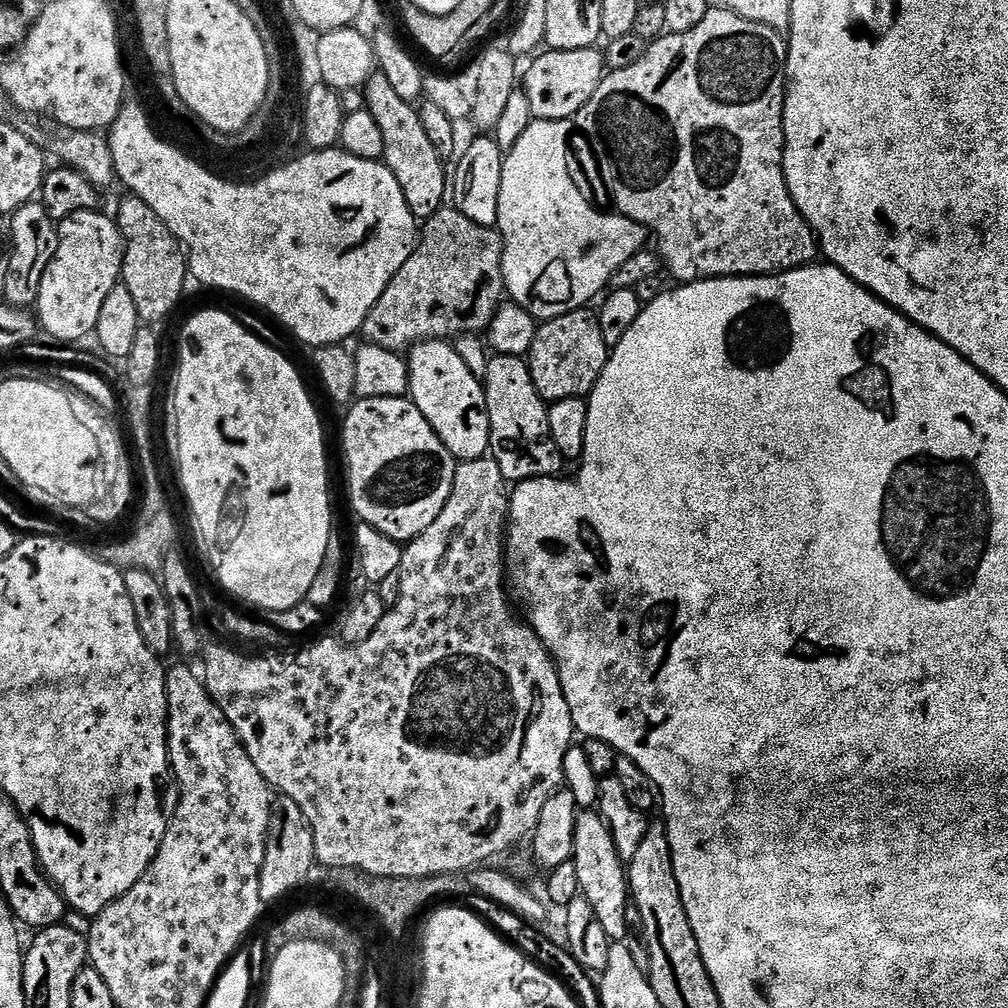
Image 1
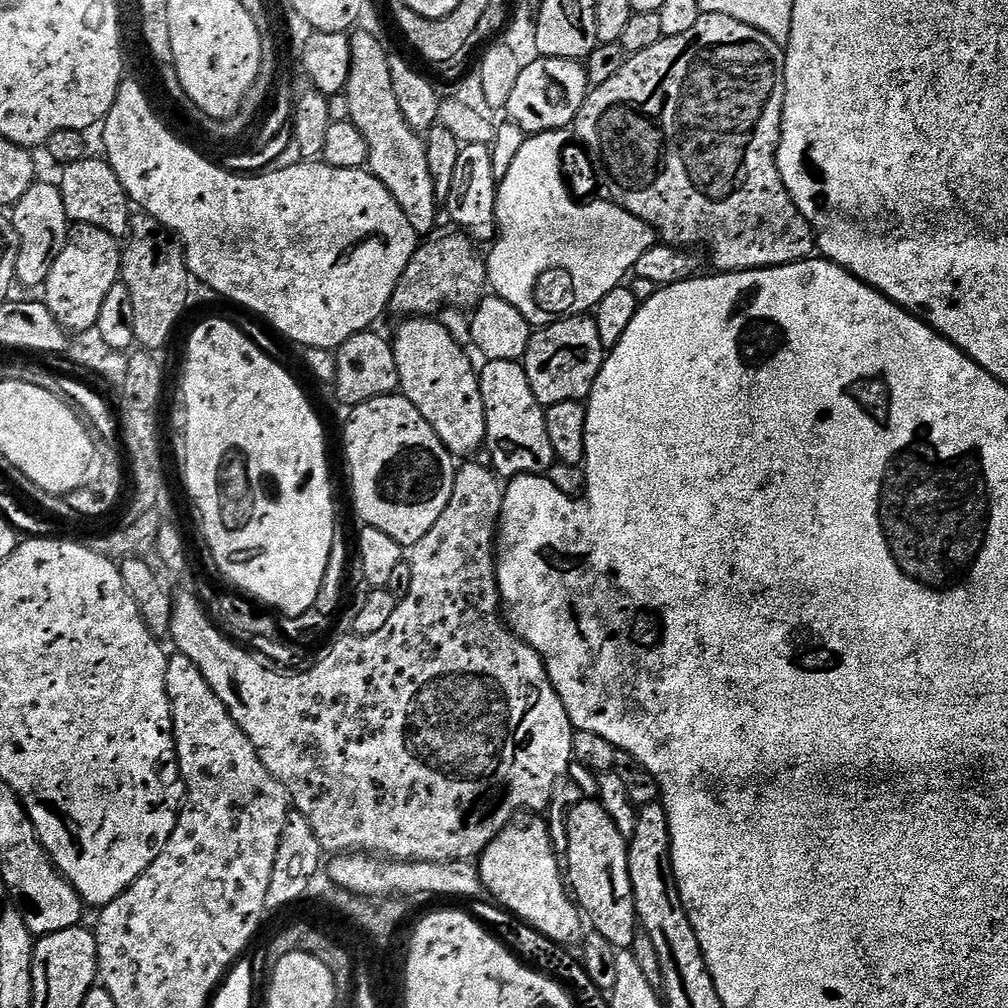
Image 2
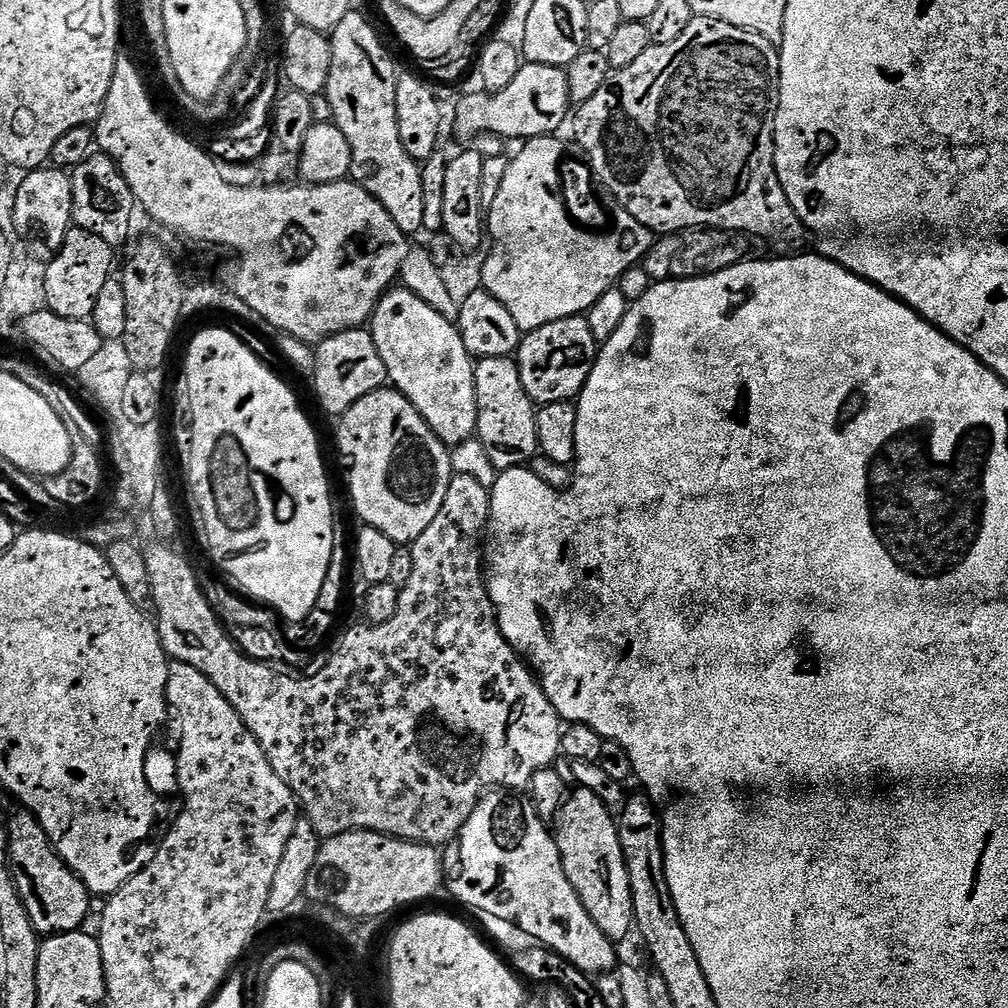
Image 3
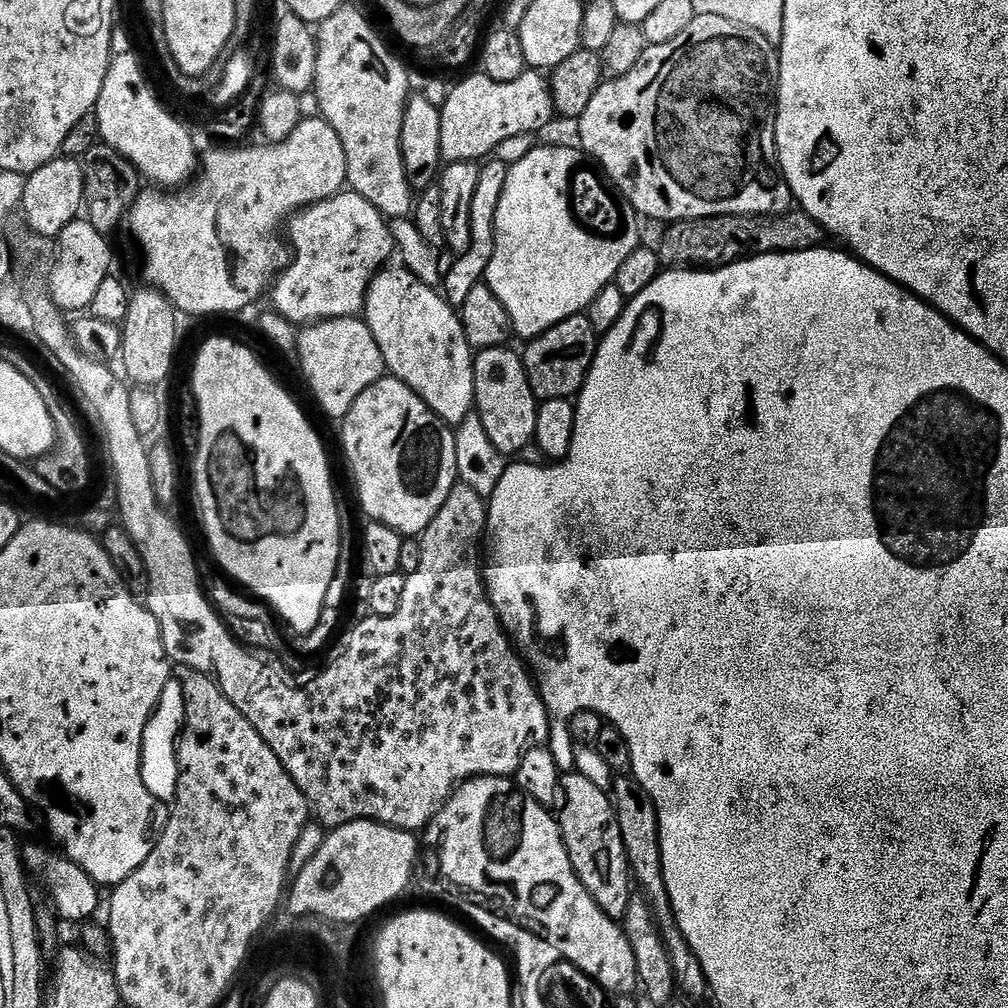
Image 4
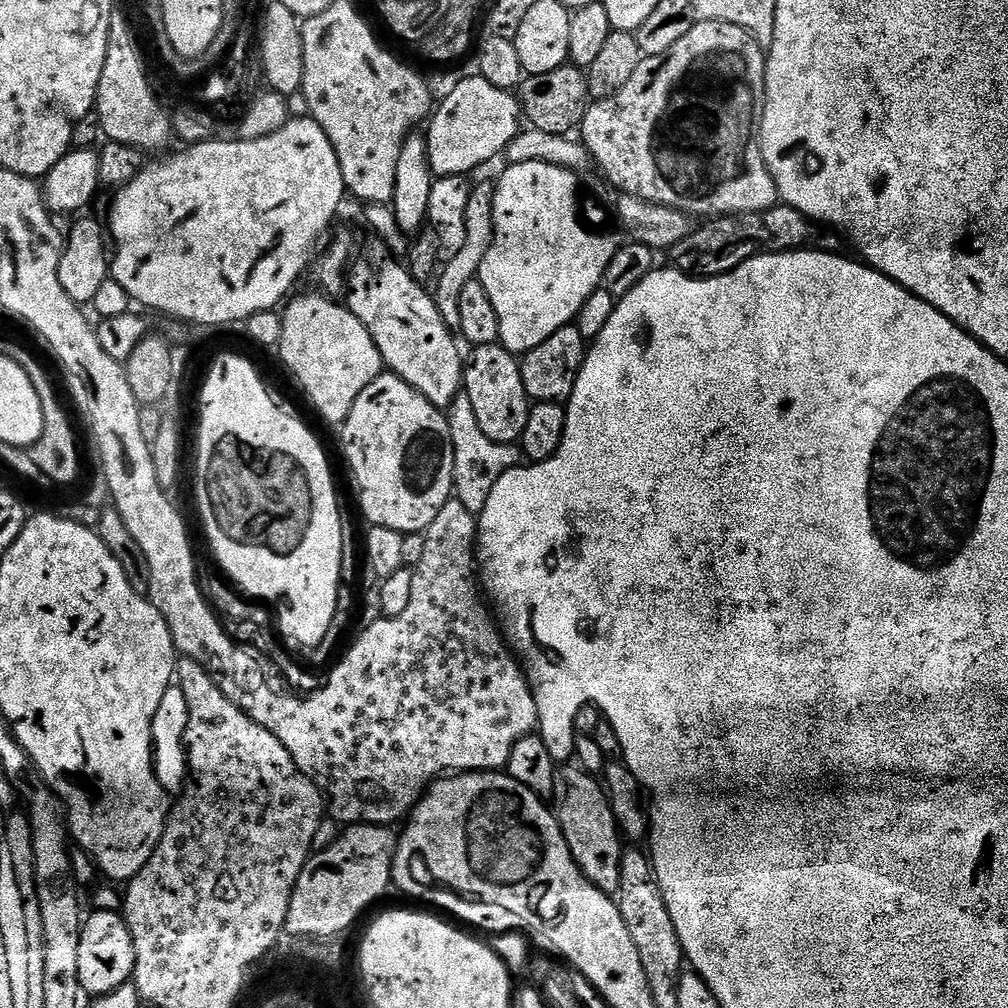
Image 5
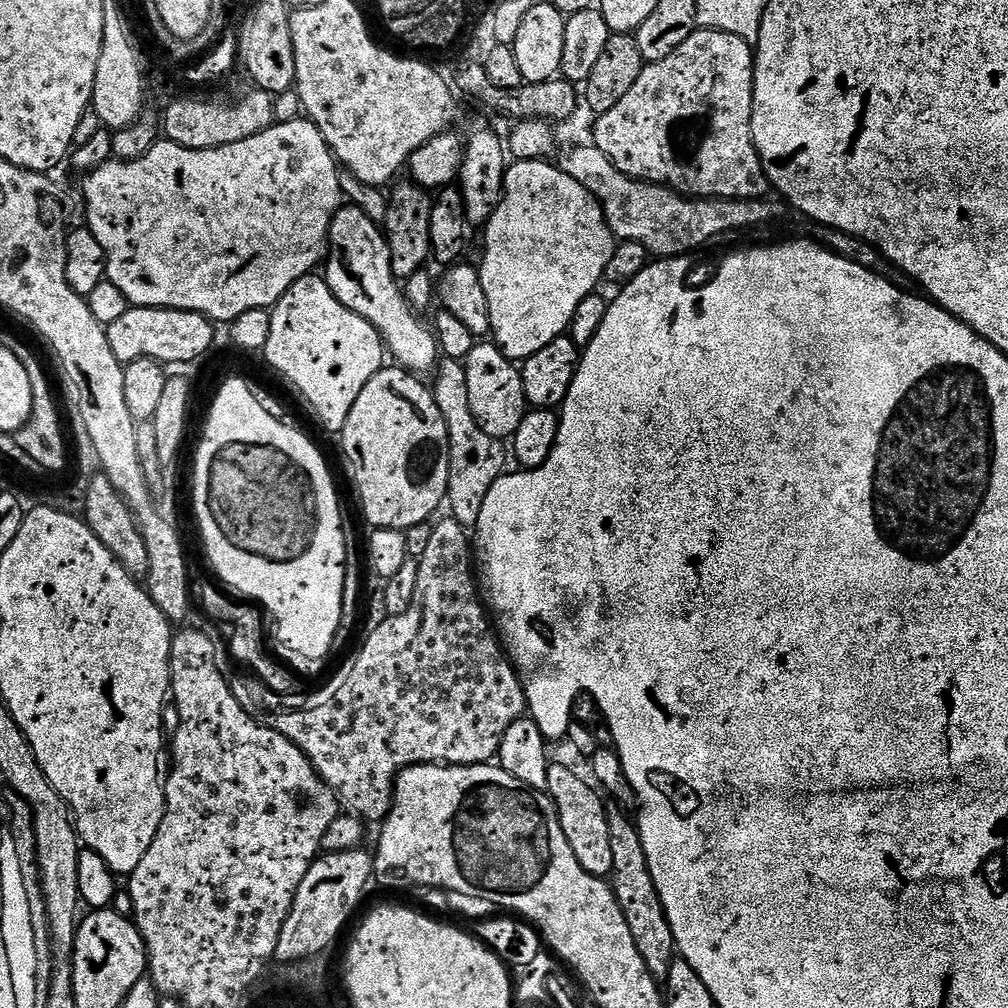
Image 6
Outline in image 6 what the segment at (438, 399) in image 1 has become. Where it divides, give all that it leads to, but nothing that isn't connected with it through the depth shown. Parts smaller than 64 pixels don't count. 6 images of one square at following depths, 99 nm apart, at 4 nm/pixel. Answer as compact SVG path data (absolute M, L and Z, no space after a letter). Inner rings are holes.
M341 206L334 214L328 235L330 255L327 257L326 279L330 290L354 314L366 318L370 326L380 331L384 341L399 367L413 373L431 373L438 363L438 345L435 331L423 324L421 317L412 311L404 296L401 281L392 272L388 240L381 225L376 224L355 206Z

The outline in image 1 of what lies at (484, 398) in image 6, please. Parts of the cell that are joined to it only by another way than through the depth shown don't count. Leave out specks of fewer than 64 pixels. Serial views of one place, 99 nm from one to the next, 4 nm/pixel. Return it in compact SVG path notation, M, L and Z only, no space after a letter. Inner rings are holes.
M493 355L482 383L490 418L490 455L498 462L505 480L519 482L537 480L539 476L559 477L560 467L565 467L566 461L558 446L554 446L548 404L534 386L527 359L524 356Z

